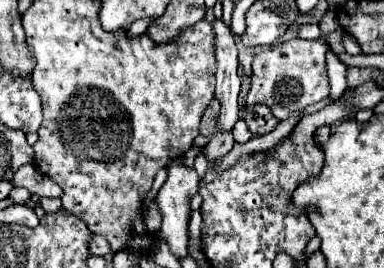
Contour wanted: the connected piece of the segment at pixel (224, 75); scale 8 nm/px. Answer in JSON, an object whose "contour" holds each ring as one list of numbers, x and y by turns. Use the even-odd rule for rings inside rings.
{"contour":[[223,20,213,22,215,32,215,58,217,58,217,70,215,70,215,98,221,102,221,124,219,132,233,130,237,116,237,98,241,90,241,78,237,76,237,46,235,36,231,30,223,24]]}

